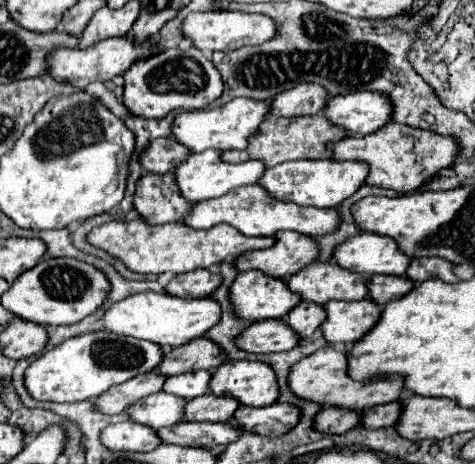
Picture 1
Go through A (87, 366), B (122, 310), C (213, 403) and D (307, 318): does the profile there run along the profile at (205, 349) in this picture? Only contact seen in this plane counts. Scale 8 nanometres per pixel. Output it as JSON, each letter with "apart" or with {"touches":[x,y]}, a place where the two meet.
{"A":{"touches":[160,361]},"B":{"touches":[189,340]},"C":"apart","D":"apart"}

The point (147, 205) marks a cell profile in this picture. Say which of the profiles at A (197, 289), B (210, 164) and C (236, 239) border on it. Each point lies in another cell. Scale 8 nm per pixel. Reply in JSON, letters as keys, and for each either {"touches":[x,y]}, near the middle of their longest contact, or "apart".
{"A":"apart","B":{"touches":[180,190]},"C":{"touches":[159,223]}}

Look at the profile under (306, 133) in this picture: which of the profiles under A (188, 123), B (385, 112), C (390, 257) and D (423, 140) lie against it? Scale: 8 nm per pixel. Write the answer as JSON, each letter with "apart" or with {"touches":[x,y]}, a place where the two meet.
{"A":{"touches":[248,138]},"B":{"touches":[336,124]},"C":"apart","D":{"touches":[333,143]}}

